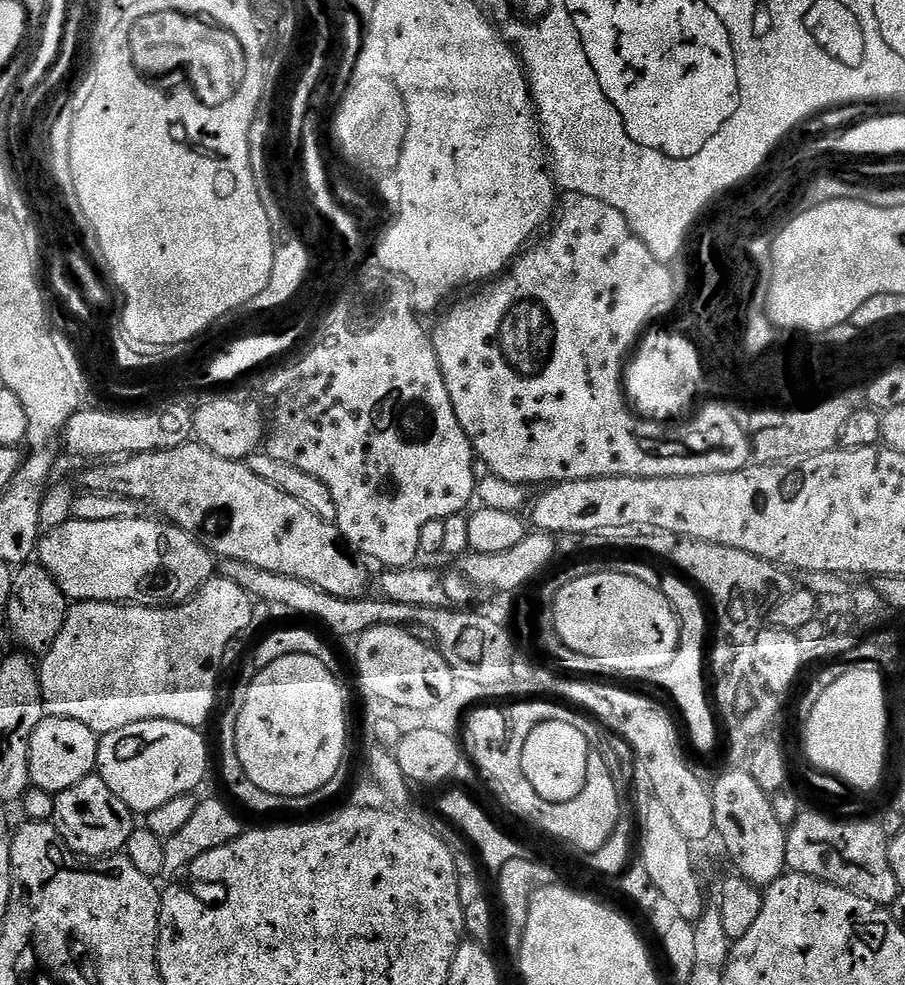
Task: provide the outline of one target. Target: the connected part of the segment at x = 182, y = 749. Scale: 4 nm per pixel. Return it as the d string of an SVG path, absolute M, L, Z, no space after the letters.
M147 720L134 722L134 726L122 726L122 730L99 737L96 772L132 813L147 814L170 802L170 798L197 791L196 787L208 772L208 744L204 734L169 720Z

